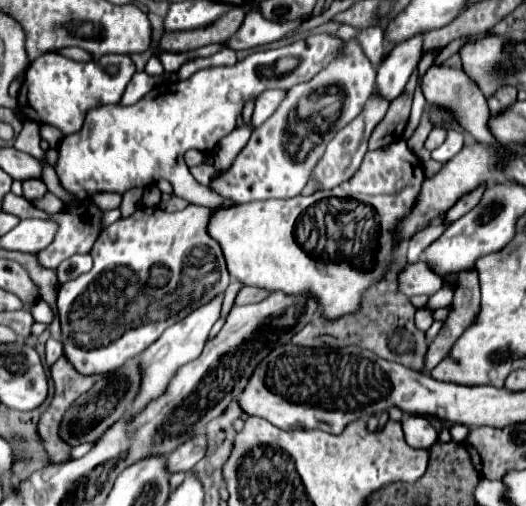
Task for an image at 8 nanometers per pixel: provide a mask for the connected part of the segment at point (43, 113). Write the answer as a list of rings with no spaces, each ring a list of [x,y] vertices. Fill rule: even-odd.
[[[47,52],[29,64],[18,95],[18,106],[25,118],[51,124],[63,134],[75,134],[81,130],[85,114],[99,104],[117,104],[135,74],[135,64],[129,55],[106,54],[97,62],[79,62],[63,58],[61,54]],[[117,64],[119,72],[109,76],[105,66]]]

